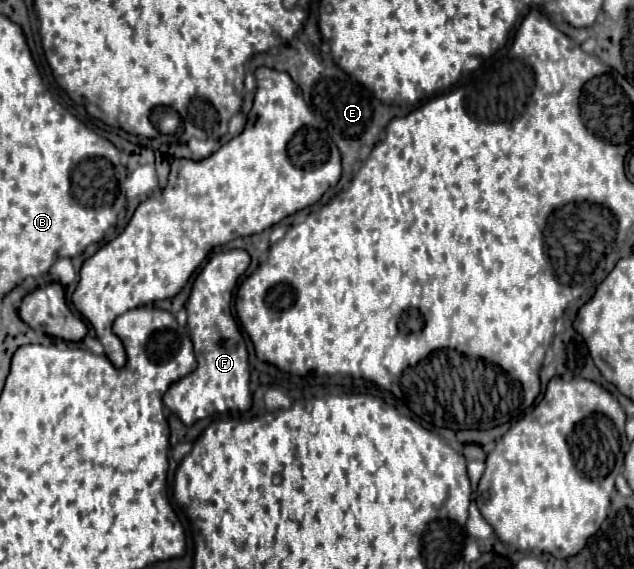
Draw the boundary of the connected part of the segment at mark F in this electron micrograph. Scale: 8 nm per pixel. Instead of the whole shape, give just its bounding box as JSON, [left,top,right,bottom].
[163,249,251,425]

